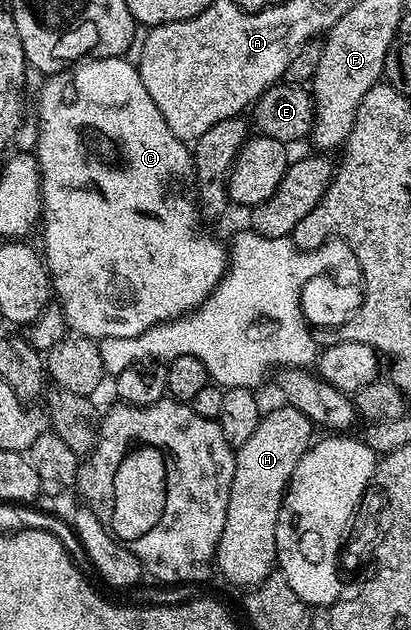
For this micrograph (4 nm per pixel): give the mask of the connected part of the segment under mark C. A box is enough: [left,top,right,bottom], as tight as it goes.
[36,56,228,340]

